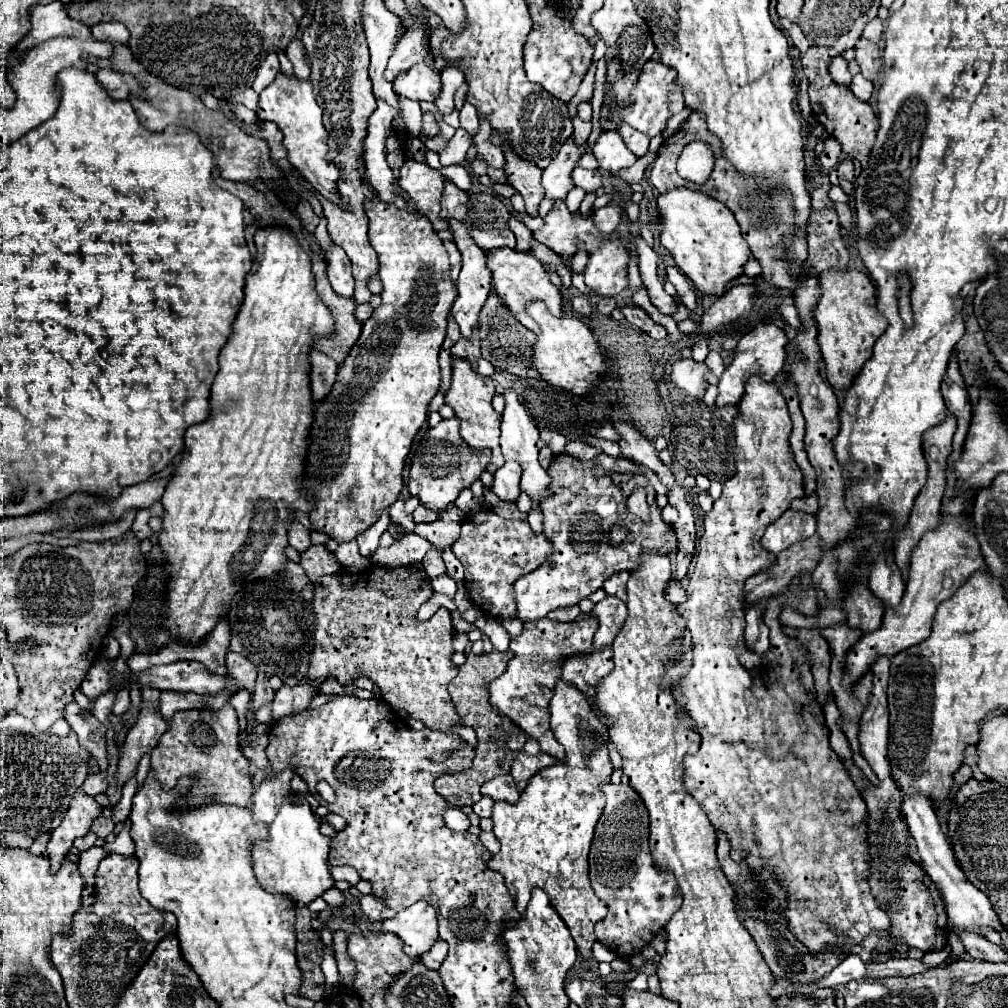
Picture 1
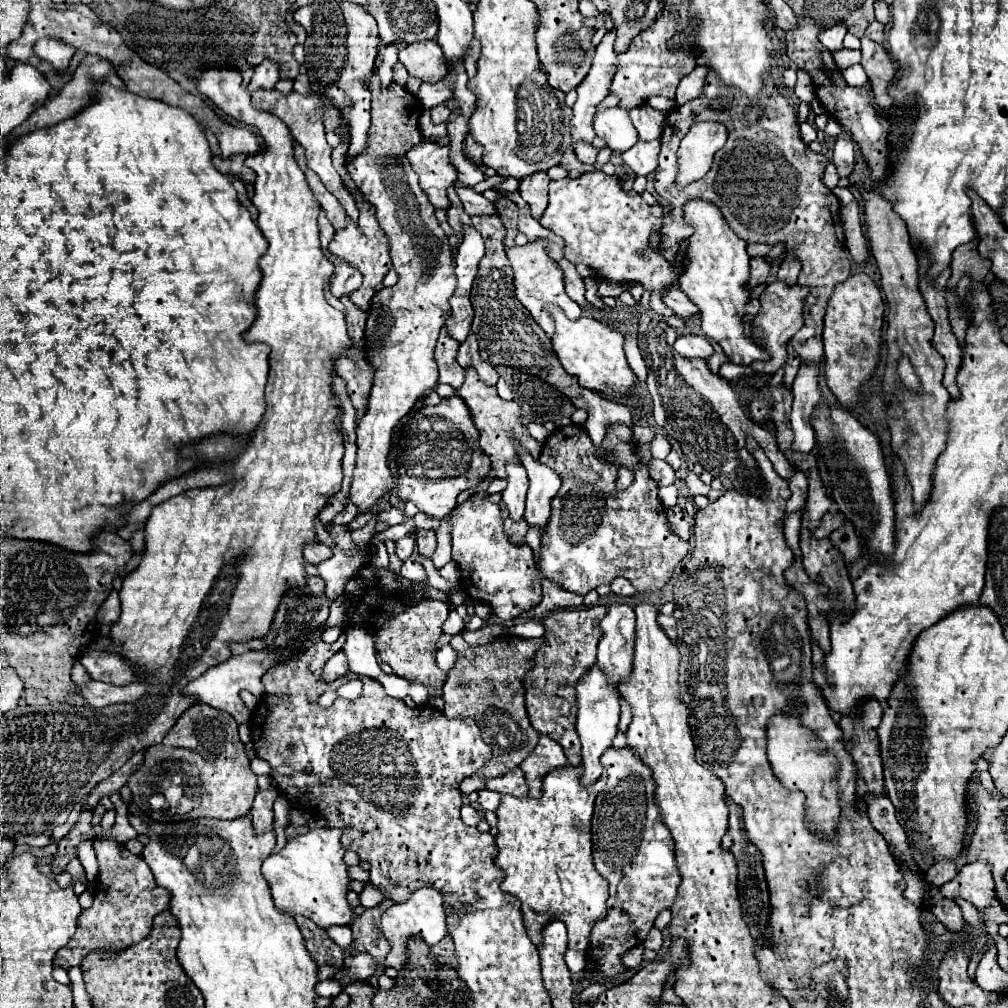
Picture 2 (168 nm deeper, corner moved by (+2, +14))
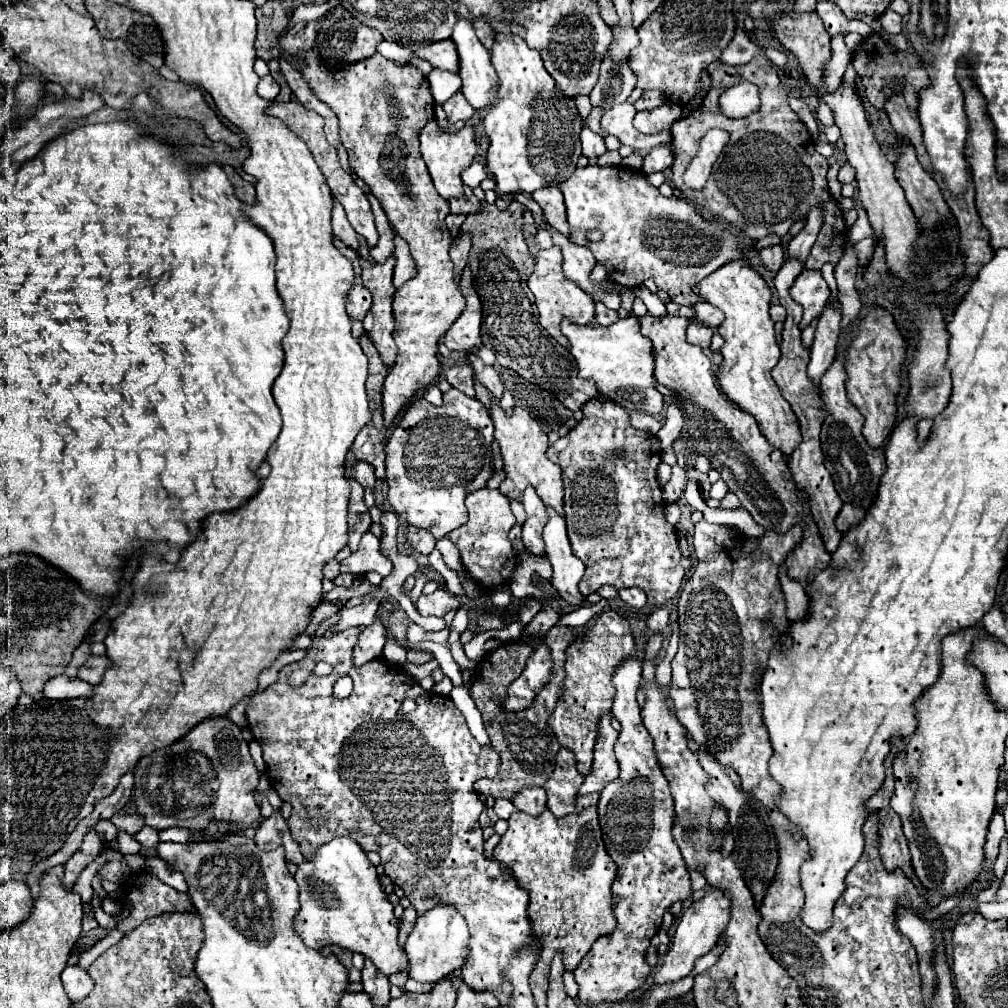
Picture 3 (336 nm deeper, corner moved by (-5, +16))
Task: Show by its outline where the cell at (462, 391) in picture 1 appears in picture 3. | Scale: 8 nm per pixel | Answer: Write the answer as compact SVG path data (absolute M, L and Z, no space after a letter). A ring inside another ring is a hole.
M491 396L491 408L489 414L493 418L495 424L495 440L501 446L501 456L505 462L505 480L501 482L499 490L503 490L505 496L509 498L517 498L521 500L523 488L527 484L535 486L535 490L539 492L541 500L545 500L545 504L557 508L557 512L563 514L563 484L561 484L561 468L555 466L553 462L549 462L545 458L545 450L547 450L547 434L543 432L541 424L537 420L533 420L529 416L529 412L525 408L515 406L513 414L507 414L501 406L499 400L495 396Z

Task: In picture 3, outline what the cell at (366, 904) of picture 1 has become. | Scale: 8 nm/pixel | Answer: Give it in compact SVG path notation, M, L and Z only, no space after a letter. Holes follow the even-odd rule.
M365 958L365 968L363 968L363 976L361 976L361 984L363 984L363 990L373 996L375 1004L387 1004L387 1000L391 1000L389 996L389 978L377 970L377 966Z

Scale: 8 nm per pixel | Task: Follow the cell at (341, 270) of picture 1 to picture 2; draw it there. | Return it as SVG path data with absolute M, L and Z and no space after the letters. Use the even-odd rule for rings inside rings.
M336 260L336 278L330 284L330 292L334 298L342 298L342 296L350 296L354 290L360 288L362 282L362 274L350 266L344 260Z

